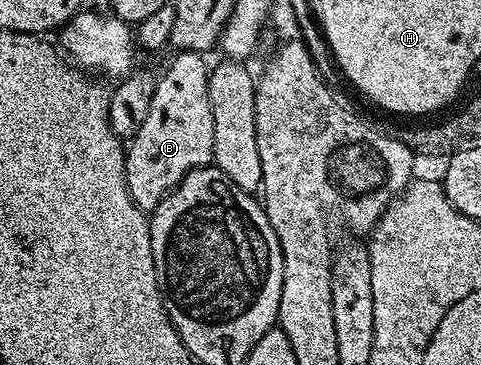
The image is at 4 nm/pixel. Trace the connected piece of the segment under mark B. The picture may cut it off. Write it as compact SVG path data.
M196 51L174 54L169 68L160 72L147 121L128 144L125 180L133 203L140 211L152 213L188 171L213 163L211 101L207 97L210 68Z

